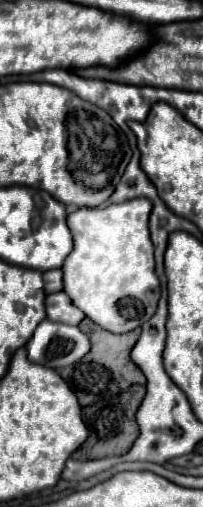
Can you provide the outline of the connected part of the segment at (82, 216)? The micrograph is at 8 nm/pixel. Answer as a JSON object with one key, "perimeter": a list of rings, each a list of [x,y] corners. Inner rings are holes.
{"perimeter":[[[144,197],[102,209],[78,209],[68,215],[68,227],[74,237],[74,249],[62,265],[64,293],[96,325],[110,333],[128,333],[140,327],[156,313],[160,299],[160,281],[154,273],[154,247],[148,233],[148,215],[152,203]],[[122,297],[136,297],[144,305],[140,321],[124,319],[116,303]]]}

